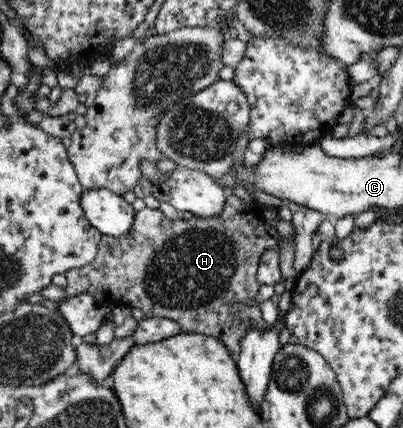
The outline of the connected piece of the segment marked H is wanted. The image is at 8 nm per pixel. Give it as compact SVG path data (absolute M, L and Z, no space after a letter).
M228 194L226 197L225 205L223 206L220 214L201 217L194 216L188 220L185 219L170 219L160 209L152 209L145 207L135 212L132 228L129 233L122 236L108 236L102 235L99 242L99 249L95 259L86 266L78 267L72 270L68 270L65 273L67 280L66 286L64 286L65 293L68 297L89 294L92 295L101 304L106 306L112 305L127 305L131 308L140 308L146 318L166 318L176 321L180 328L183 328L185 332L200 333L211 337L220 339L220 342L224 343L224 346L228 348L231 354L238 354L241 351L241 340L244 338L244 334L249 327L252 327L252 323L249 326L248 322L240 321L237 319L236 302L246 300L247 298L258 299L258 289L260 285L256 282L257 268L259 265L259 256L266 249L278 249L279 242L284 239L295 240L295 228L291 221L283 221L278 215L278 209L276 207L264 205L259 203L255 199L250 202L241 201L236 195Z

